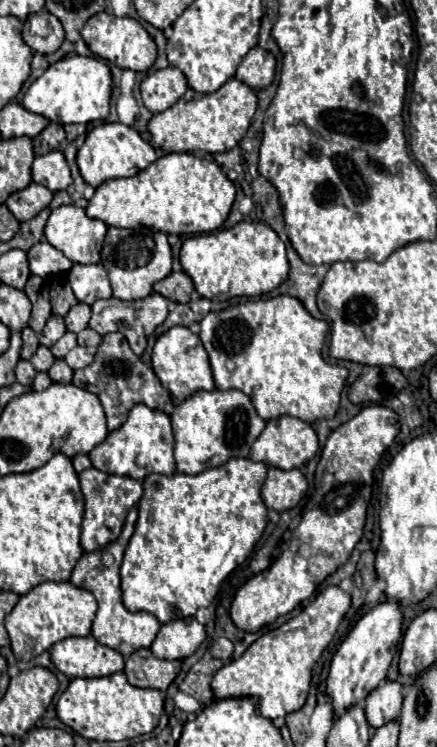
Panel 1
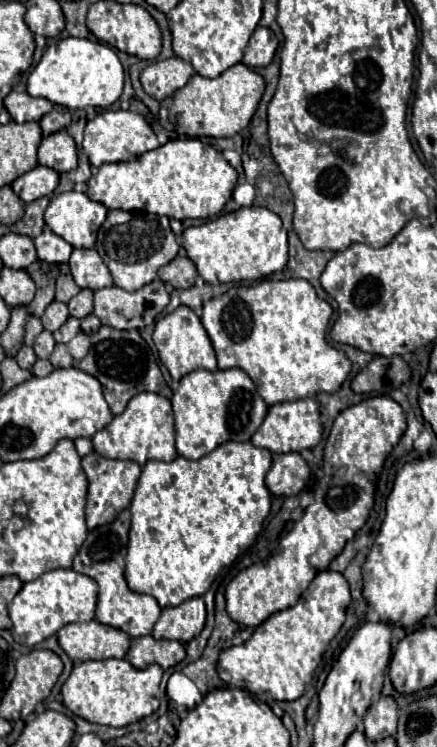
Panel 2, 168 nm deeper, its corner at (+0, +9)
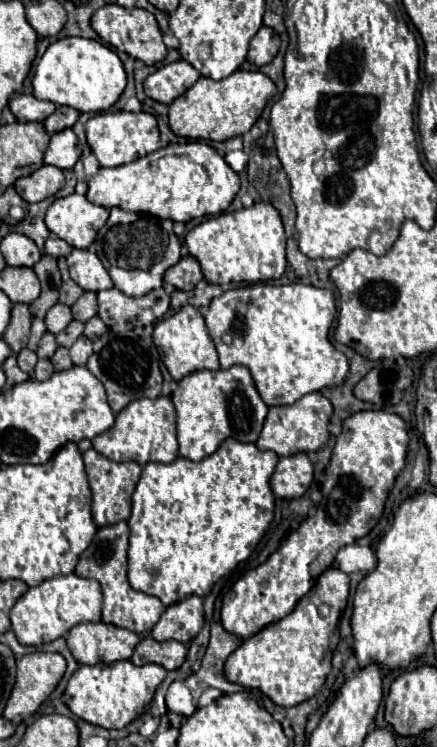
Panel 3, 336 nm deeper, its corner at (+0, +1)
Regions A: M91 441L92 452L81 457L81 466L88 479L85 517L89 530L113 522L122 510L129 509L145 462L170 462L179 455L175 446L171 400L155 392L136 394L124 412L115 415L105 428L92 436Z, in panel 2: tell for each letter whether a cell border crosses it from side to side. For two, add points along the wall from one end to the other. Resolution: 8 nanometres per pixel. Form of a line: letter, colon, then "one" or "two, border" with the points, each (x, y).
A: two, border (93, 450), (104, 457), (132, 459), (141, 465)

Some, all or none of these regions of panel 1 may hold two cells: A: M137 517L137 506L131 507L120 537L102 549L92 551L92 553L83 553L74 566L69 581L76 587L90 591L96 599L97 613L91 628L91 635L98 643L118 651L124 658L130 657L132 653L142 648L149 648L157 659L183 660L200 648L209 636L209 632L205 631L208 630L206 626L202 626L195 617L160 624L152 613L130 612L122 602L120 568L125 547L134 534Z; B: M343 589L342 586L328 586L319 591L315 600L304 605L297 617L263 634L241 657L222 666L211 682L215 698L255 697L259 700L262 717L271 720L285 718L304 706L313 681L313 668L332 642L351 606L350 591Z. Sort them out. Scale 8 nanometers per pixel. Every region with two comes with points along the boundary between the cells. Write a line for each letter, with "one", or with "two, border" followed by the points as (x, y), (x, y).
A: two, border (161, 624), (155, 636), (149, 647)
B: one

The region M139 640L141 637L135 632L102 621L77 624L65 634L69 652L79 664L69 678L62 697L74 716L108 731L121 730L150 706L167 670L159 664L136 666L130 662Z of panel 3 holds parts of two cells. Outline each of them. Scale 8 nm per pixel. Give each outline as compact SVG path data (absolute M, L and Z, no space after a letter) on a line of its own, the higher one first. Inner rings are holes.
M104 622L77 624L65 634L69 652L79 665L112 664L130 660L141 637L131 630Z
M121 660L109 665L78 665L78 669L67 682L62 701L74 716L88 724L108 731L121 730L138 719L145 708L150 706L156 689L166 675L167 670L159 664L136 666L130 660Z

